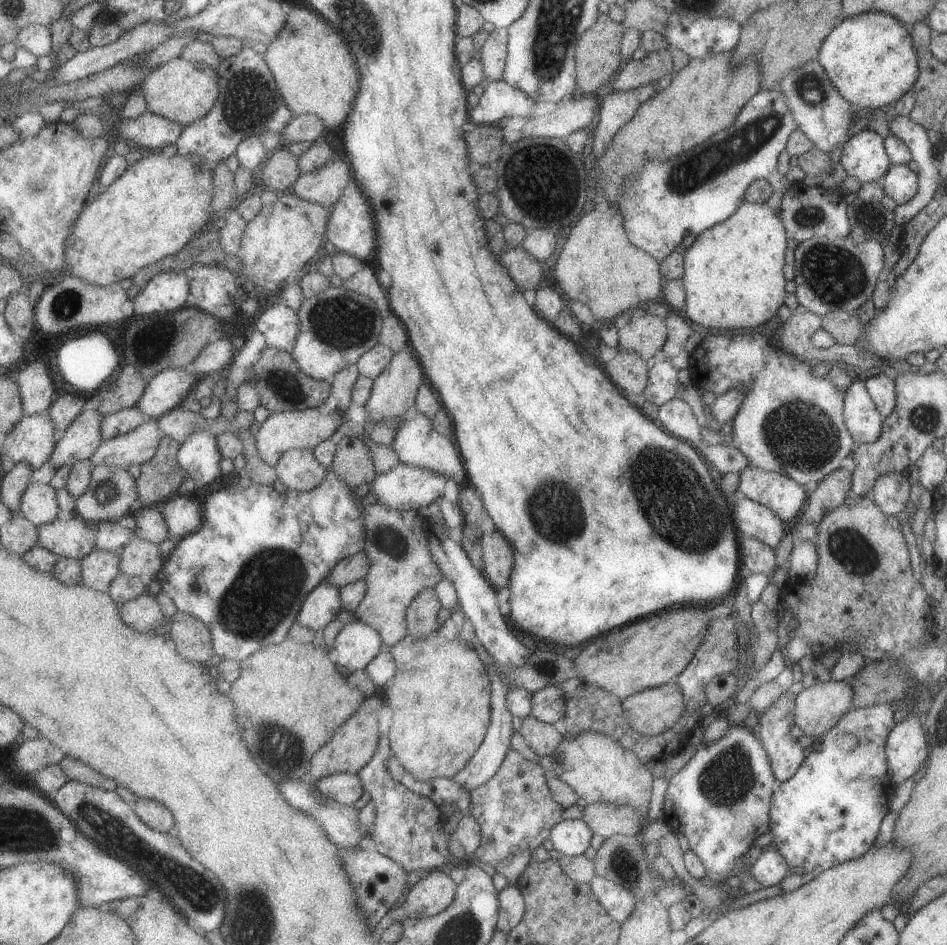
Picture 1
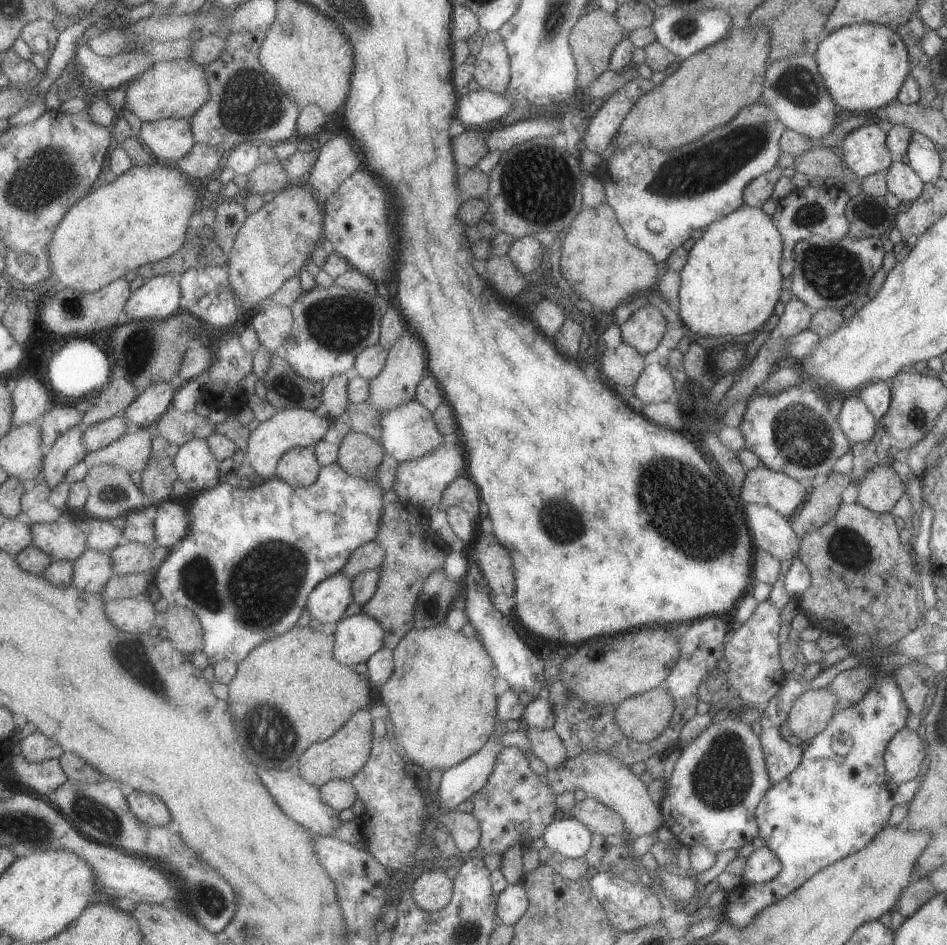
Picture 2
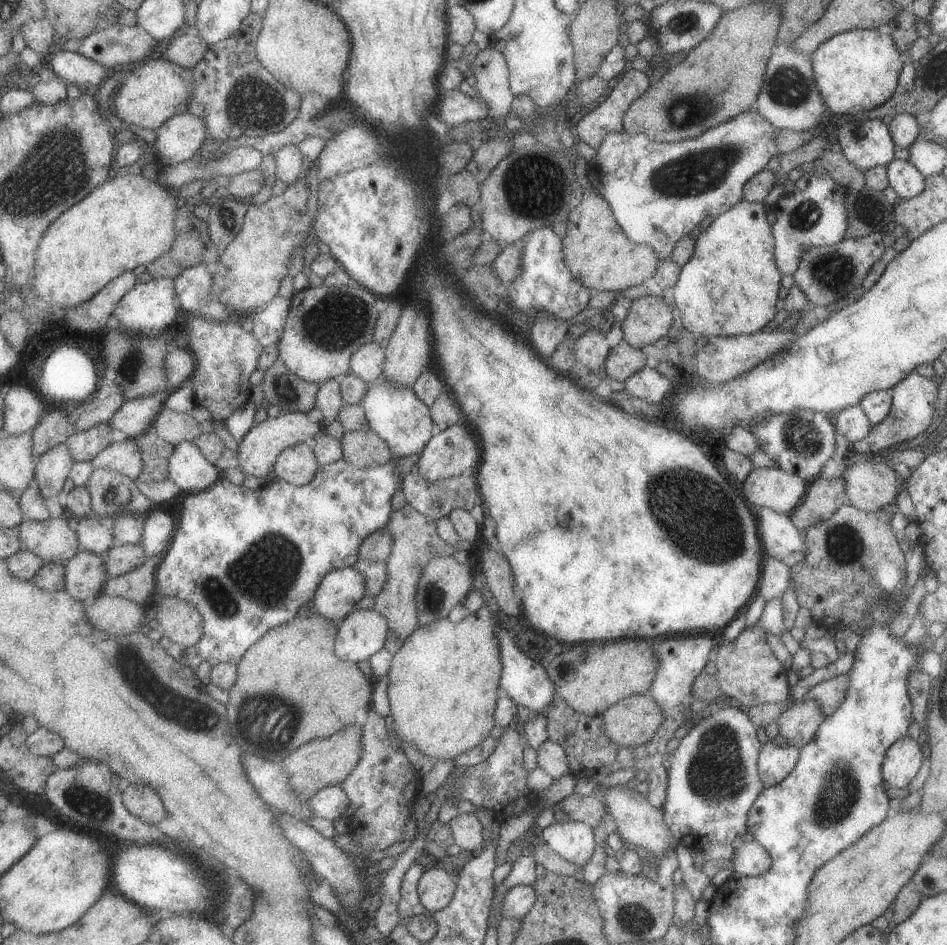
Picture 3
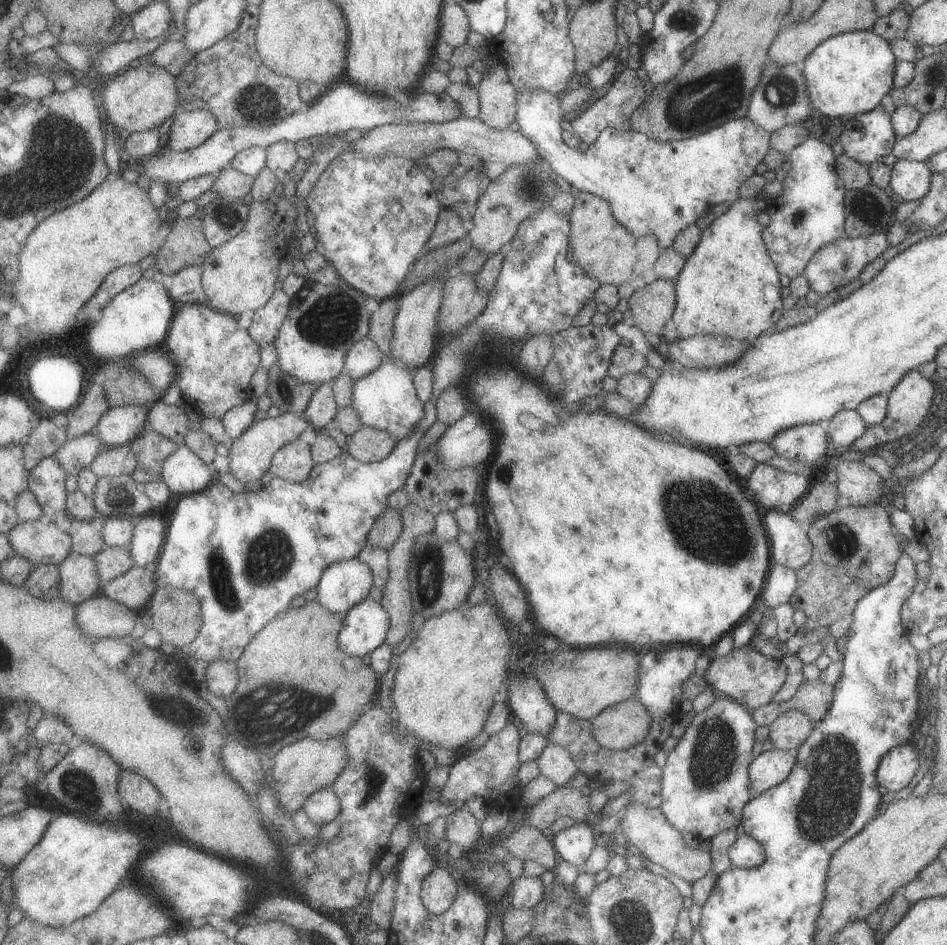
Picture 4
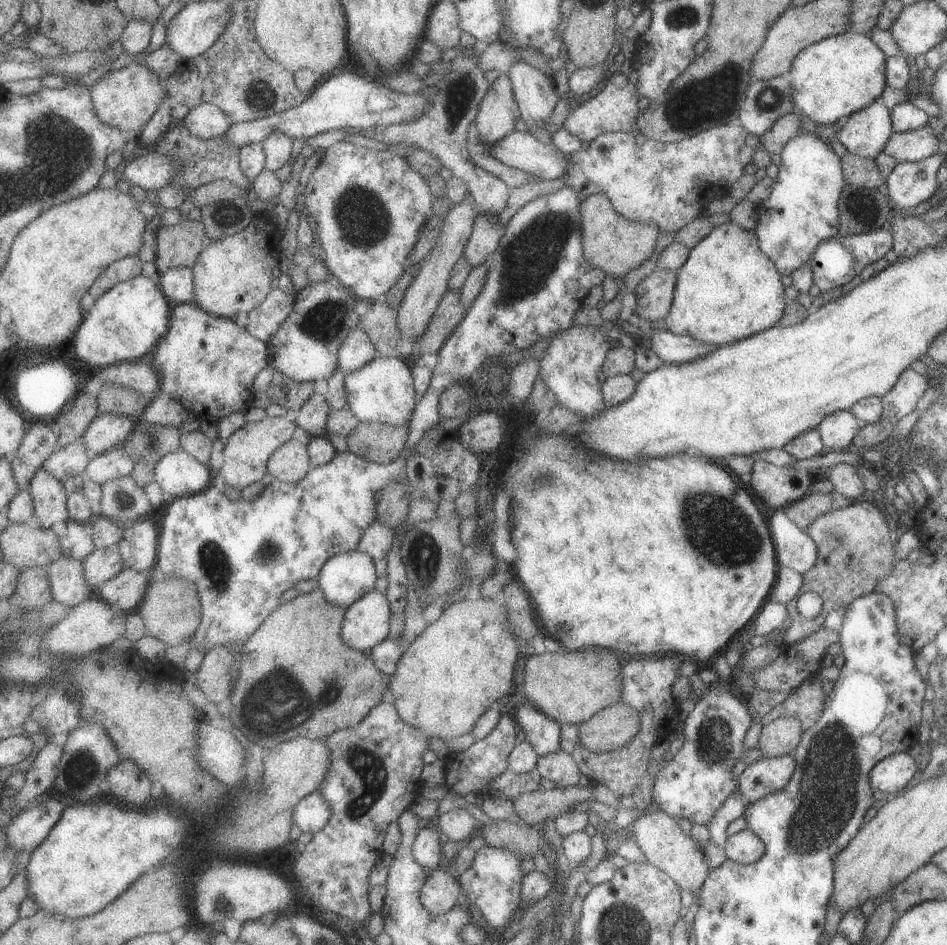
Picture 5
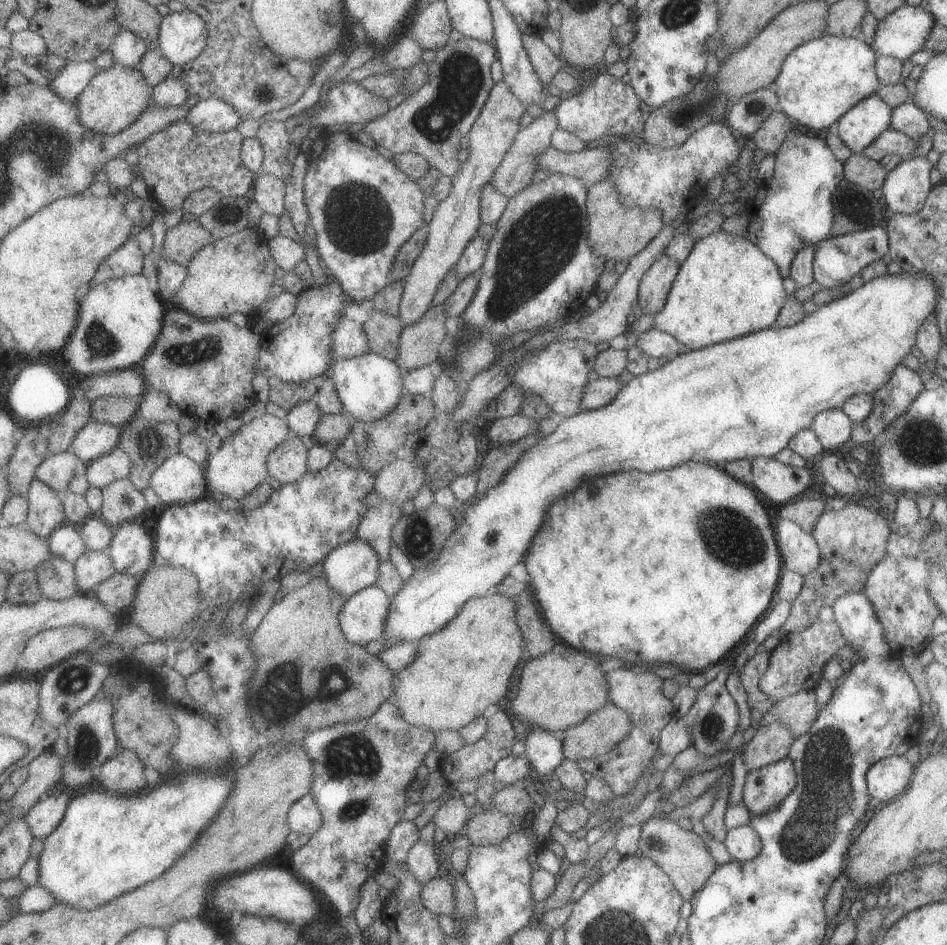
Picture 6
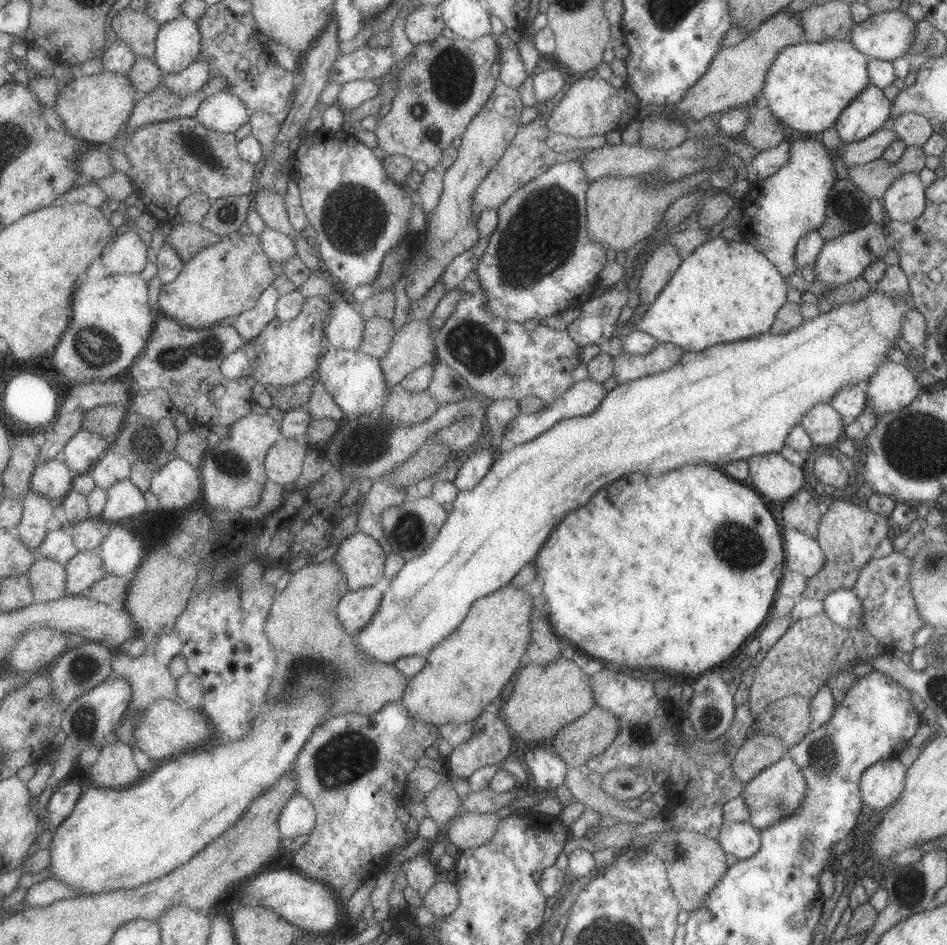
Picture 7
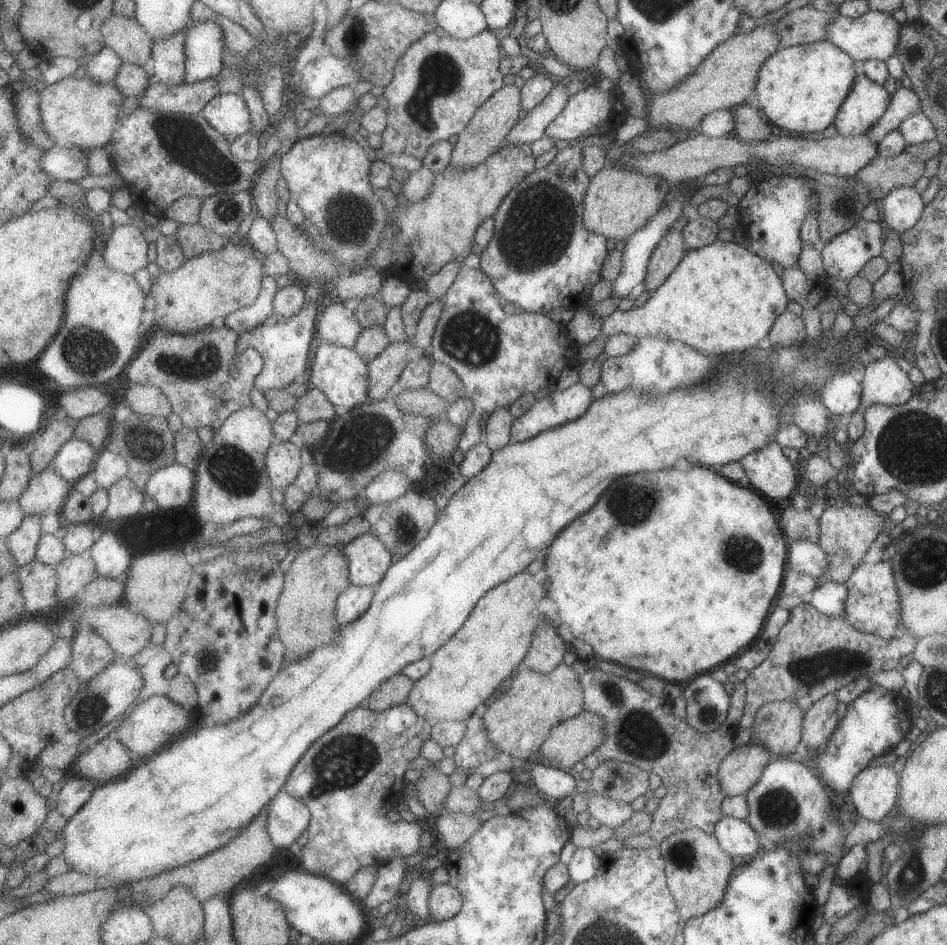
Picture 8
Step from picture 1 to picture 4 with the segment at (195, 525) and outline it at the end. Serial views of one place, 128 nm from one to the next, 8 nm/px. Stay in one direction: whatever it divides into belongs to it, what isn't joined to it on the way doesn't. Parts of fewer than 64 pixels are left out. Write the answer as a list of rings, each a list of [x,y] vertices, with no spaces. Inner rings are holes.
[[[145,515],[136,520],[129,548],[135,564],[141,568],[158,563],[167,541],[167,524],[161,516]]]

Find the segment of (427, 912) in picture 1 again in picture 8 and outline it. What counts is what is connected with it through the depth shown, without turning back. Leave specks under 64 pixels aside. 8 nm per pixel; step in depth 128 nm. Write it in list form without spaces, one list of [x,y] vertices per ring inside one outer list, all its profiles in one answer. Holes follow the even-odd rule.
[[[450,882],[434,885],[430,896],[430,914],[437,921],[446,921],[462,911],[464,898],[462,892]]]

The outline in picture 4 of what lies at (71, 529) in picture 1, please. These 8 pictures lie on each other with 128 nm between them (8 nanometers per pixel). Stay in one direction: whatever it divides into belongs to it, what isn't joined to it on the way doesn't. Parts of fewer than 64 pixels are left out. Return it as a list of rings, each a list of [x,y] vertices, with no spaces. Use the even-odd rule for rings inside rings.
[[[41,520],[23,521],[15,526],[8,534],[9,542],[14,552],[19,556],[25,556],[34,567],[42,565],[62,564],[73,553],[73,542],[68,532],[63,532],[55,522]]]

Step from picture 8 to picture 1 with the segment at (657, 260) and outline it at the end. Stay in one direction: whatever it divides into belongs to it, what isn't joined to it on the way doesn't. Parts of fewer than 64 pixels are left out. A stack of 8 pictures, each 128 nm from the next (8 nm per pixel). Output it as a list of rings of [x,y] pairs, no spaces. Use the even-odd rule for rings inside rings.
[[[646,310],[643,316],[629,318],[617,334],[619,349],[632,350],[647,361],[665,344],[666,326],[663,319]]]

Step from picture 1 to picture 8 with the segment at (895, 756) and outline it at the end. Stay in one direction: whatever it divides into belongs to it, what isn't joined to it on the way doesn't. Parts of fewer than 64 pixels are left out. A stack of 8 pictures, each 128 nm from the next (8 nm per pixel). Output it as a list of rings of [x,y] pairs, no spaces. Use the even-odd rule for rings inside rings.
[[[867,765],[855,775],[848,788],[848,802],[859,818],[880,821],[896,806],[898,775],[891,765]]]

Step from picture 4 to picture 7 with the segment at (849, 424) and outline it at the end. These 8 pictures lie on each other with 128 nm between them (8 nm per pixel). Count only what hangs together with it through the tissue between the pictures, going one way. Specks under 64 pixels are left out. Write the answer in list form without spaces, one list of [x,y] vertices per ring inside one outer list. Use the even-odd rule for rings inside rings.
[[[816,404],[809,409],[800,422],[810,436],[813,446],[833,446],[844,436],[841,415],[830,404]]]

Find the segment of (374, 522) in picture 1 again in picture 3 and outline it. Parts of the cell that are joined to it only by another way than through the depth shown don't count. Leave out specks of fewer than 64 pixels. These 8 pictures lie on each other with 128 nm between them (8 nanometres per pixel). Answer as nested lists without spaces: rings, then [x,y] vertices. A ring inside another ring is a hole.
[[[407,504],[394,510],[387,528],[394,536],[392,555],[388,560],[388,579],[384,589],[376,596],[373,609],[386,616],[390,625],[390,634],[386,648],[397,654],[406,640],[420,627],[418,617],[418,584],[422,580],[424,569],[435,557],[450,557],[459,549],[449,544],[440,534],[436,519],[419,512],[414,506]]]

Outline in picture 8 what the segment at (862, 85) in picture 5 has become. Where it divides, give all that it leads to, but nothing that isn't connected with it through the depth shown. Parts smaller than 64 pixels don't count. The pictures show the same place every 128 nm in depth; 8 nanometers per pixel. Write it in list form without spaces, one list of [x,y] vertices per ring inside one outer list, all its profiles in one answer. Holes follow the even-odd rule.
[[[827,40],[780,47],[767,58],[757,71],[753,103],[757,105],[769,122],[783,128],[787,133],[813,134],[813,132],[821,132],[833,122],[840,104],[853,86],[857,70],[858,62]]]

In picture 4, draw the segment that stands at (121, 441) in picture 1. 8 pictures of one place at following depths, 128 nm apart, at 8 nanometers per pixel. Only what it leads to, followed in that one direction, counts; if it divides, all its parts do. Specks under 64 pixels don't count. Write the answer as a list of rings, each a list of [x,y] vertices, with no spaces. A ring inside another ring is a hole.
[[[129,446],[106,449],[90,467],[99,479],[103,477],[132,476],[138,466],[138,457]]]

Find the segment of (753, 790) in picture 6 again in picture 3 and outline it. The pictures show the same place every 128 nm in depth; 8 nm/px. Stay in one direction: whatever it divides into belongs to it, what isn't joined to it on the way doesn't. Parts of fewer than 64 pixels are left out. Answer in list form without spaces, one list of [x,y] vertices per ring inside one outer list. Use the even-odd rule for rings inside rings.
[[[768,740],[758,752],[757,770],[764,787],[779,784],[795,768],[799,756],[797,747],[788,745],[784,748],[776,746]]]

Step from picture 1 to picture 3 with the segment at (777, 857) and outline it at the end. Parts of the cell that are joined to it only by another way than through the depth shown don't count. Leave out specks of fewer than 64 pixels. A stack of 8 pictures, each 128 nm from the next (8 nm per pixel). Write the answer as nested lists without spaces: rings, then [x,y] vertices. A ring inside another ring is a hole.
[[[752,840],[741,841],[732,854],[732,869],[744,877],[761,876],[772,865],[771,857],[762,844]]]

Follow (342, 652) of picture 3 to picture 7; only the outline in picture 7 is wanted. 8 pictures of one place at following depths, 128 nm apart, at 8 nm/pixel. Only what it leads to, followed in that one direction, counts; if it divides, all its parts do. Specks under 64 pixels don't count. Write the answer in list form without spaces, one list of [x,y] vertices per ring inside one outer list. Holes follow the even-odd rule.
[[[369,587],[349,591],[338,606],[339,620],[345,630],[356,637],[378,614],[384,593],[379,588]]]

